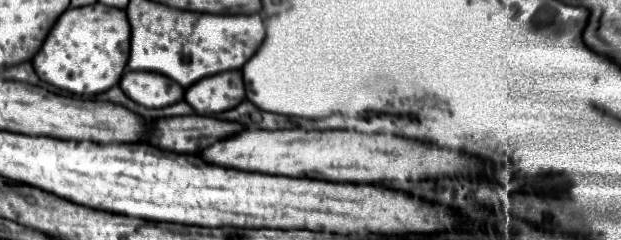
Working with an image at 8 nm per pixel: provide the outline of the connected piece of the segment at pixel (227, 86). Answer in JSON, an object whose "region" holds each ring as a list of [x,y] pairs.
{"region":[[[221,72],[219,76],[207,76],[185,90],[185,102],[193,106],[197,114],[217,114],[235,108],[245,98],[241,72]]]}

